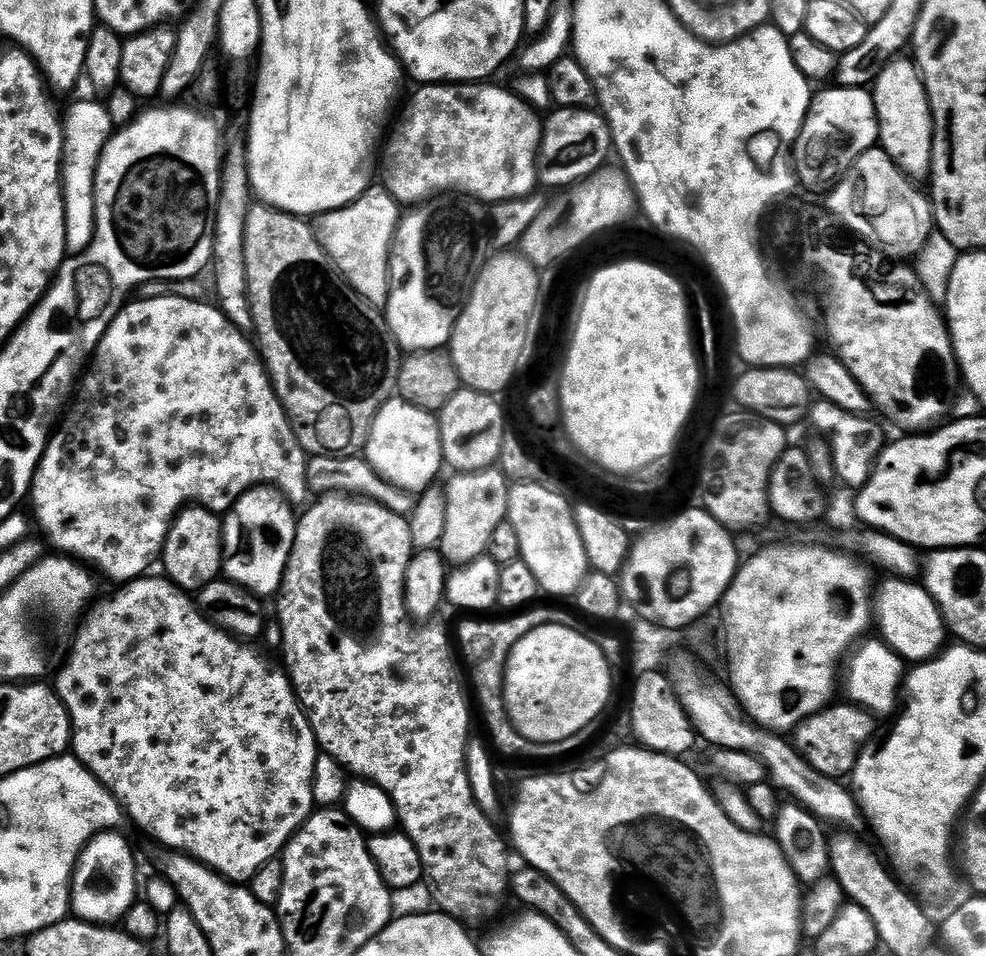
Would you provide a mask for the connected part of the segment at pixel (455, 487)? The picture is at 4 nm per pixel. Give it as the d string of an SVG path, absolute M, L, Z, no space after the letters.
M499 467L477 472L456 472L444 488L446 494L446 531L442 534L439 553L449 565L469 564L487 553L490 538L508 518L510 480Z

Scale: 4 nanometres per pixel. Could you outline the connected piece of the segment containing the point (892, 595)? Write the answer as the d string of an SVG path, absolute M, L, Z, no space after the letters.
M888 578L888 581L880 588L880 593L874 596L874 620L880 623L879 635L883 643L887 644L893 652L897 652L901 658L908 662L923 662L933 659L945 647L946 625L938 607L932 600L932 595L927 588L908 578Z

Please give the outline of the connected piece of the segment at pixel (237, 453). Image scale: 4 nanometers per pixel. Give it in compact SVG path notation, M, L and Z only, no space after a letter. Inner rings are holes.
M152 296L149 300L136 300L133 304L124 304L112 319L112 324L104 337L100 339L100 345L87 365L88 373L86 368L79 381L78 391L74 396L77 404L73 403L67 409L58 427L49 435L44 457L36 467L36 476L32 479L30 504L32 500L33 506L36 507L37 525L41 529L50 526L54 534L60 534L60 530L64 530L64 545L59 548L61 553L79 558L89 565L97 564L112 580L138 580L151 569L148 567L151 566L152 559L155 556L157 559L163 553L164 539L172 529L173 520L189 502L195 502L199 507L207 508L209 512L224 514L250 489L271 486L279 490L284 499L293 506L309 503L309 457L304 456L305 445L299 444L296 440L292 424L284 415L284 408L280 405L280 399L276 397L271 380L268 379L262 357L248 339L245 333L229 322L226 314L220 311L215 303L203 304L200 300L187 300L184 296Z

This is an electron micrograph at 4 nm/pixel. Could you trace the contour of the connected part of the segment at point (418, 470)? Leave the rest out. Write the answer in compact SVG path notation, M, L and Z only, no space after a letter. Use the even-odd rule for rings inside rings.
M393 398L371 417L366 459L382 479L409 494L419 494L437 483L436 475L445 467L437 417L404 400Z

